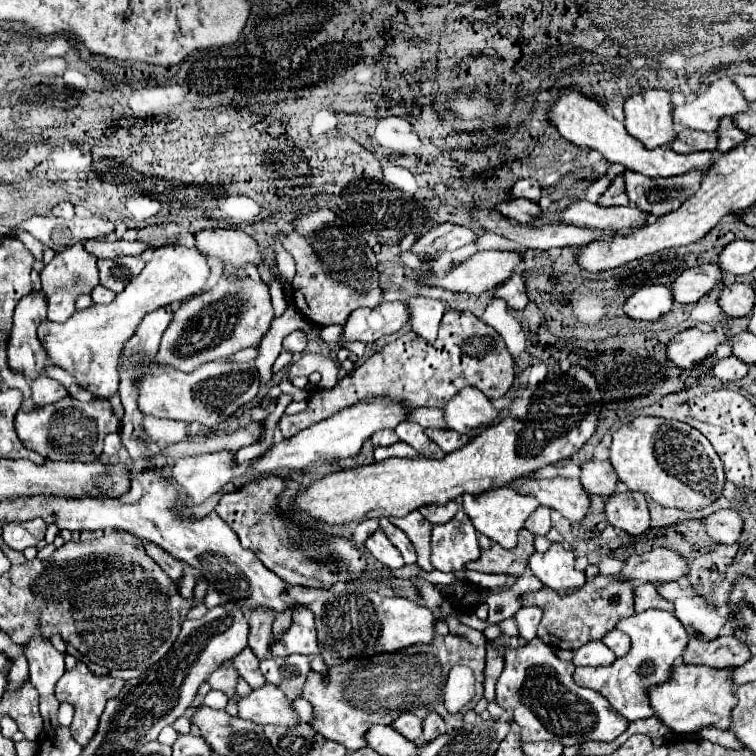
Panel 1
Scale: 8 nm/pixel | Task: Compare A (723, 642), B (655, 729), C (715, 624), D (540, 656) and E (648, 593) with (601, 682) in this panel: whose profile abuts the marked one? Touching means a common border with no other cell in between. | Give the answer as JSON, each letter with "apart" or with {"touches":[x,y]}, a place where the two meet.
{"A":{"touches":[685,648]},"B":{"touches":[641,718]},"C":{"touches":[682,623]},"D":{"touches":[602,696]},"E":{"touches":[654,608]}}

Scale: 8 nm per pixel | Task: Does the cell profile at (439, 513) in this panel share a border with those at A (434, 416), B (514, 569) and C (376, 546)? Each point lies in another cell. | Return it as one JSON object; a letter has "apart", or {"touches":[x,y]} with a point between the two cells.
{"A":"apart","B":"apart","C":"apart"}

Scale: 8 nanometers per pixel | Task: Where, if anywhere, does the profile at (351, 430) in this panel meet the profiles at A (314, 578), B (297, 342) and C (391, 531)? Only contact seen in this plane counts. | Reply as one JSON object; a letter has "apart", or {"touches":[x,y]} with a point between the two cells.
{"A":{"touches":[268,473]},"B":"apart","C":"apart"}

